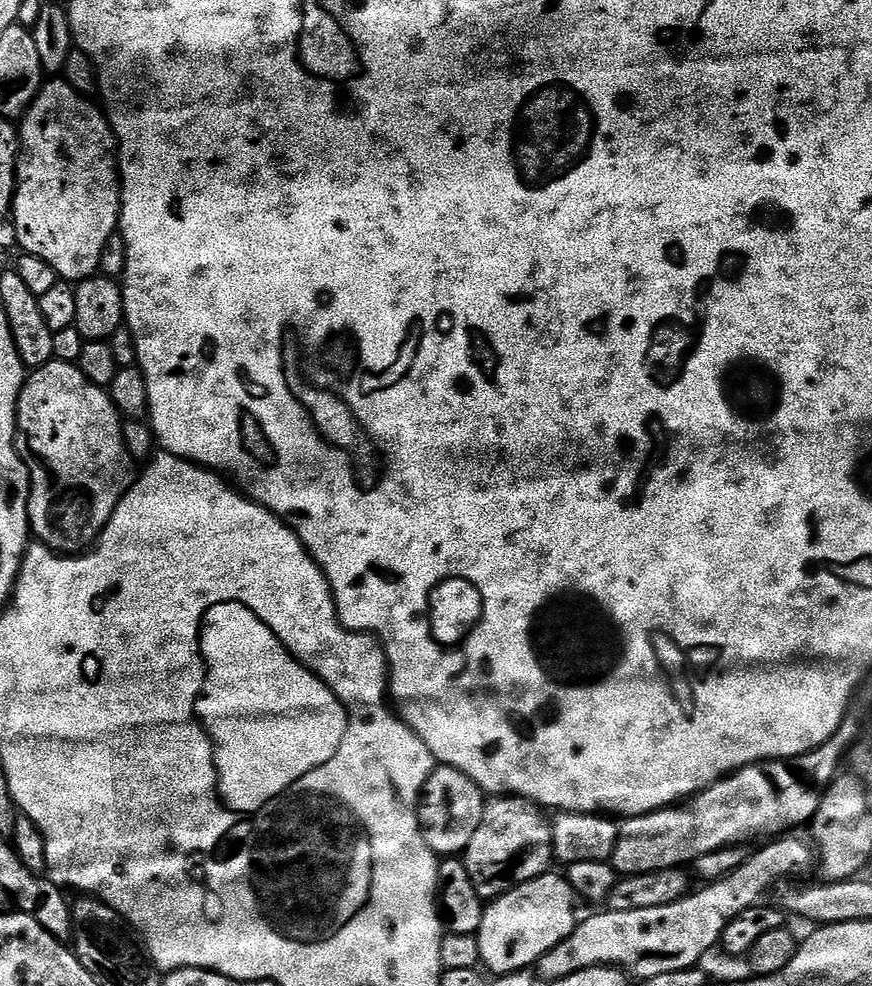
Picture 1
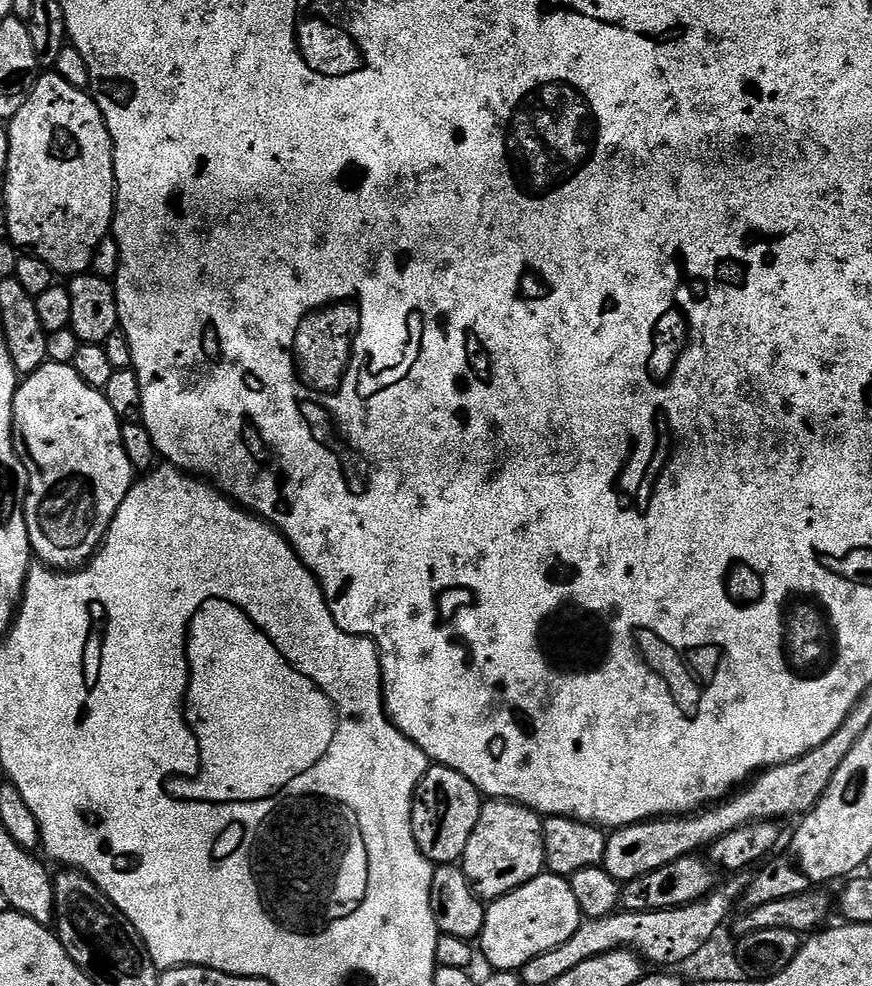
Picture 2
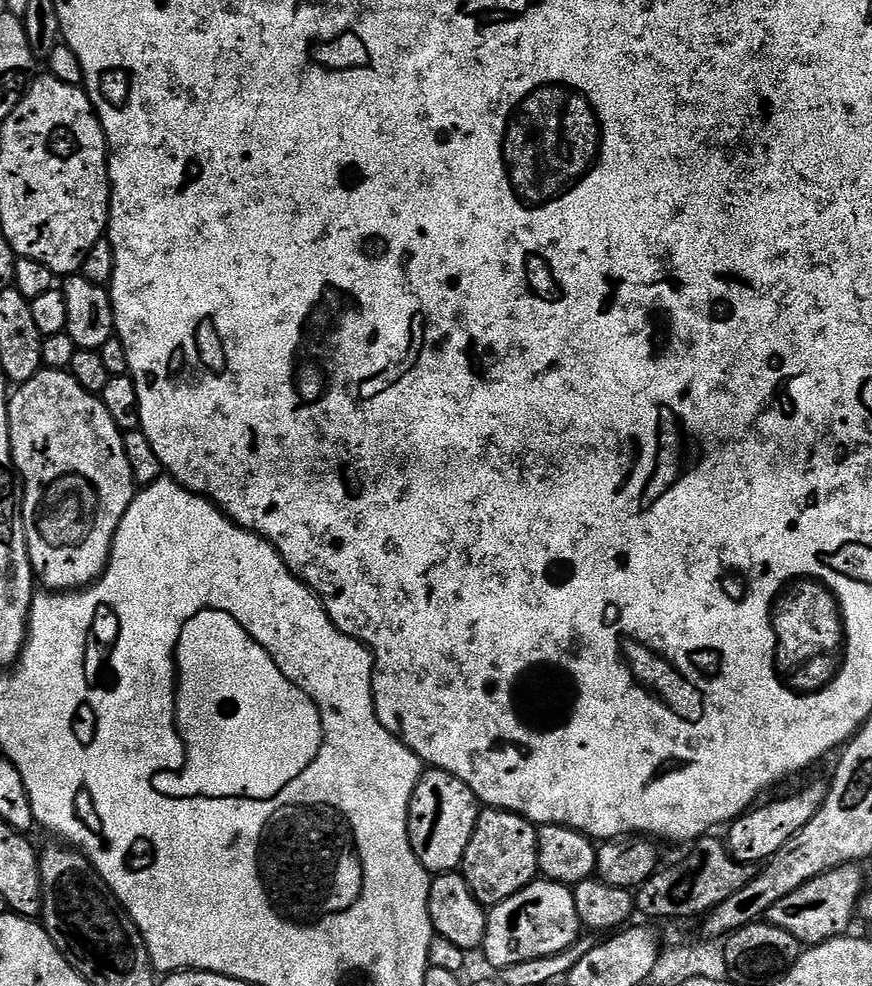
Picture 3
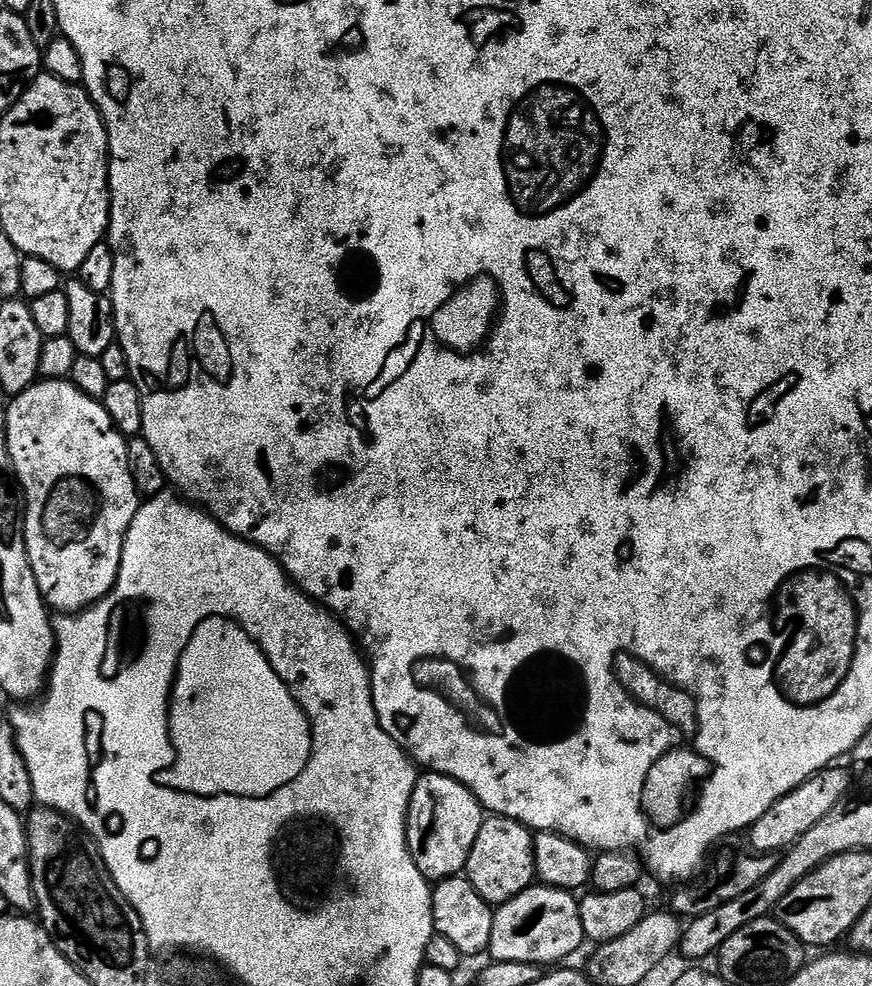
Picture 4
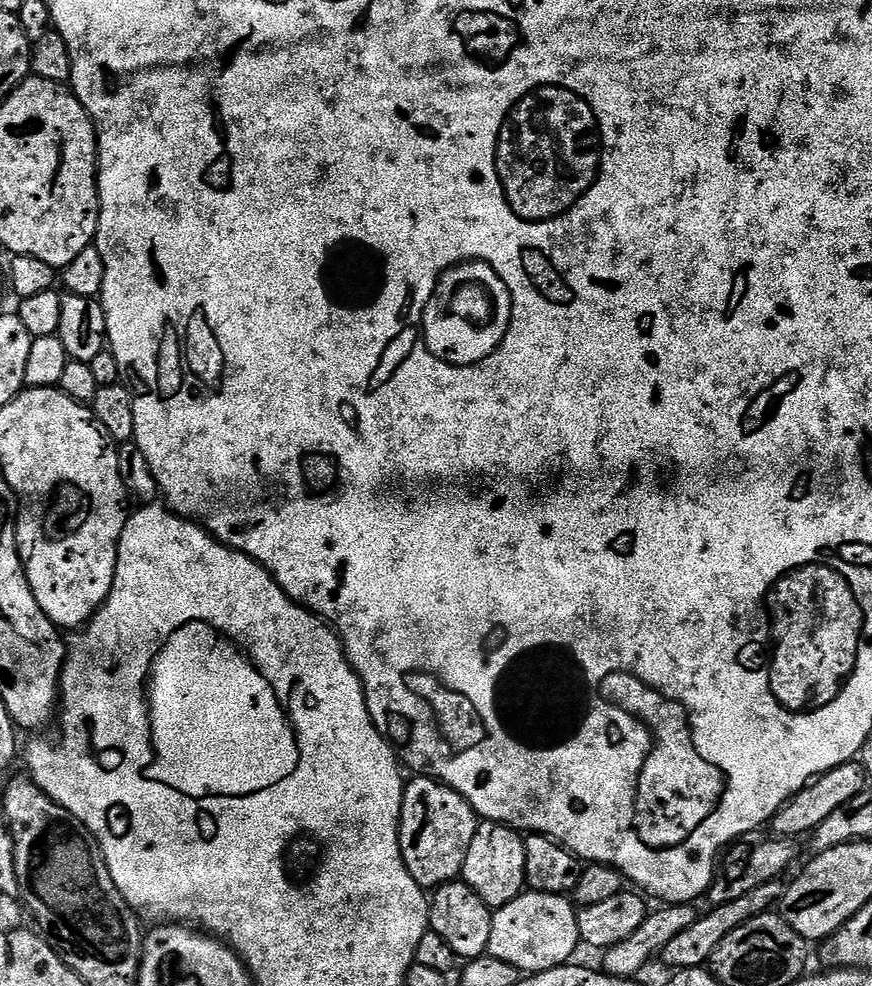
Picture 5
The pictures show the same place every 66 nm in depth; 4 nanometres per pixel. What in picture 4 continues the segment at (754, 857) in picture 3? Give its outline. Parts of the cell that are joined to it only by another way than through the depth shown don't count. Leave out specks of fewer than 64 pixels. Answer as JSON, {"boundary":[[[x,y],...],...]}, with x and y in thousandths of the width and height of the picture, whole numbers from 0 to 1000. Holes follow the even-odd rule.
{"boundary":[[[963,778],[944,779],[942,783],[935,783],[924,793],[920,793],[920,797],[892,809],[892,813],[888,813],[888,817],[883,817],[883,822],[878,822],[878,826],[874,826],[874,830],[869,830],[869,834],[865,834],[856,842],[858,856],[862,859],[859,861],[867,866],[898,865],[915,855],[932,838],[938,838],[938,834],[943,834],[947,826],[956,823],[961,813],[966,813],[966,809],[979,798],[978,784]]]}

